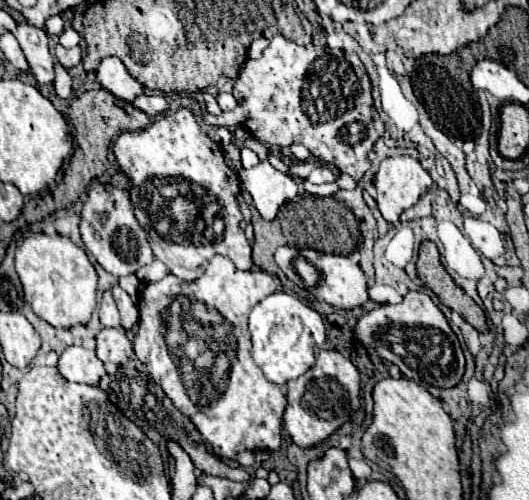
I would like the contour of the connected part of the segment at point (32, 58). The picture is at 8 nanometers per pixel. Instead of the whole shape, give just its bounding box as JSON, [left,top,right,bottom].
[16,25,54,83]

